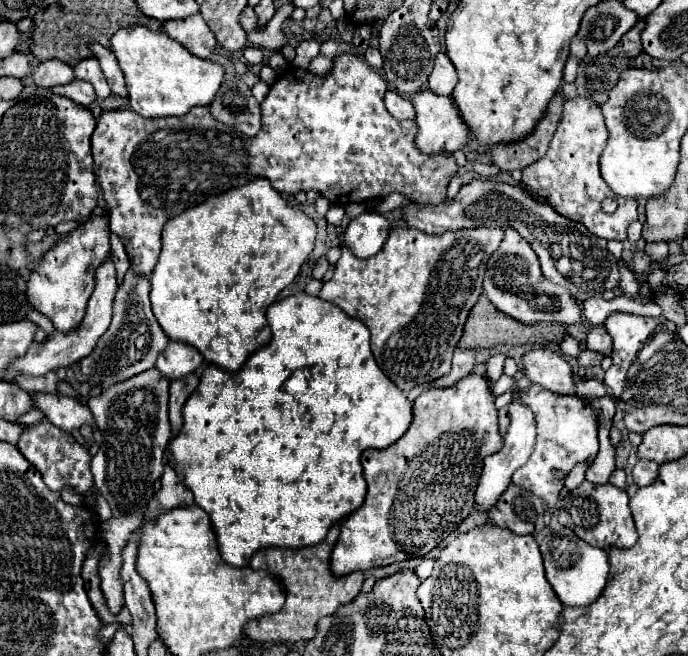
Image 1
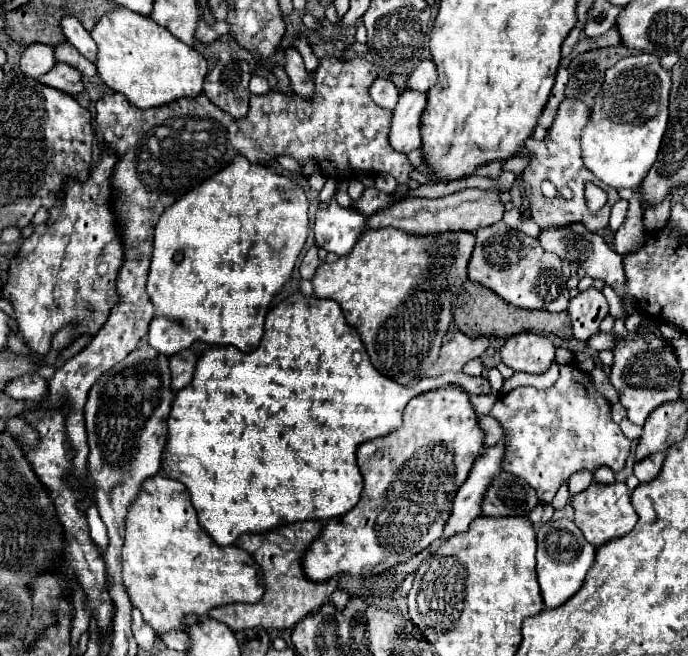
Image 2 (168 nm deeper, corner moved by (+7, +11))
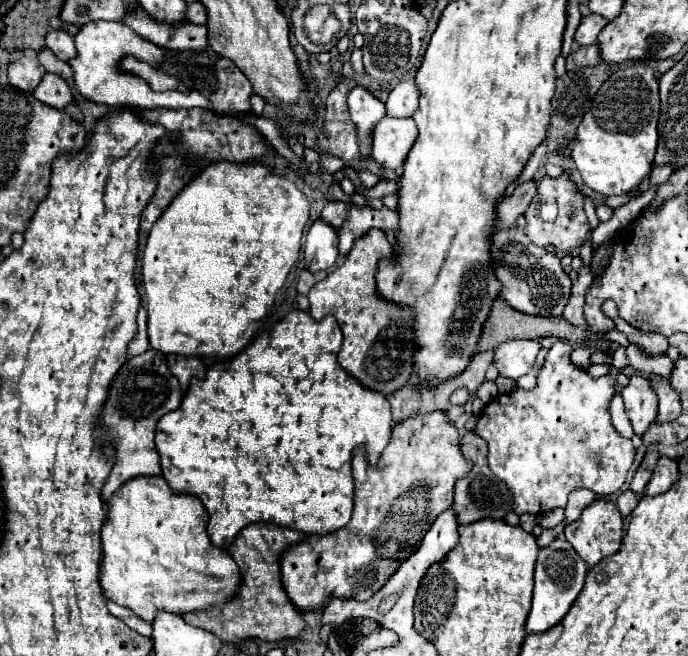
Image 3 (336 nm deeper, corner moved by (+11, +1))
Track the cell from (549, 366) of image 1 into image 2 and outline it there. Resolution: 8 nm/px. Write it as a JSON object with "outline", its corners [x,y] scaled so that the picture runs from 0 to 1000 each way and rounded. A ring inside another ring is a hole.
{"outline":[[[781,508],[746,511],[728,529],[728,547],[749,566],[792,569],[807,550],[807,526]]]}

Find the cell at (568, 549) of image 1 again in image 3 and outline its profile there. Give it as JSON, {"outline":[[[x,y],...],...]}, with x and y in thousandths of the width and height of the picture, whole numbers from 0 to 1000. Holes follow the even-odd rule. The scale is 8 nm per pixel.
{"outline":[[[807,822],[798,834],[783,837],[783,852],[778,861],[778,898],[775,898],[775,922],[763,947],[766,965],[792,965],[807,956],[830,928],[839,907],[847,898],[853,877],[853,861],[847,852],[833,840],[824,825]]]}

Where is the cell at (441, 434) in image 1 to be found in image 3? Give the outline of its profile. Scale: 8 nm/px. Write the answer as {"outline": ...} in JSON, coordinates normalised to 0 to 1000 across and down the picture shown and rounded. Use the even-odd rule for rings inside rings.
{"outline":[[[644,627],[594,636],[571,651],[568,672],[551,697],[551,706],[539,712],[528,691],[510,700],[510,718],[516,730],[516,773],[510,794],[493,809],[472,819],[443,819],[408,846],[408,883],[414,883],[414,901],[438,931],[461,931],[475,922],[478,910],[533,916],[548,904],[560,886],[577,870],[577,864],[606,840],[618,809],[629,800],[629,791],[650,779],[658,767],[658,742],[667,727],[685,715],[685,703],[670,694],[667,660],[650,642]]]}

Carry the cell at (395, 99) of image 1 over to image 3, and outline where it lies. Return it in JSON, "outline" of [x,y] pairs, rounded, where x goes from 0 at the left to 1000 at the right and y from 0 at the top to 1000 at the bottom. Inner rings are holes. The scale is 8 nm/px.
{"outline":[[[513,133],[504,142],[504,163],[507,163],[510,184],[516,188],[519,197],[519,218],[522,218],[525,239],[533,242],[539,236],[542,194],[554,178],[560,178],[560,163],[528,133]]]}

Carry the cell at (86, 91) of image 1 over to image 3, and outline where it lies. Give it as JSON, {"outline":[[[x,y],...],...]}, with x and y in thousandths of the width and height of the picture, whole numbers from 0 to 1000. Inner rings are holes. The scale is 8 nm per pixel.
{"outline":[[[65,111],[60,127],[51,133],[48,148],[54,154],[60,154],[71,163],[83,163],[83,166],[92,166],[94,160],[100,160],[106,154],[100,130],[77,111]]]}

